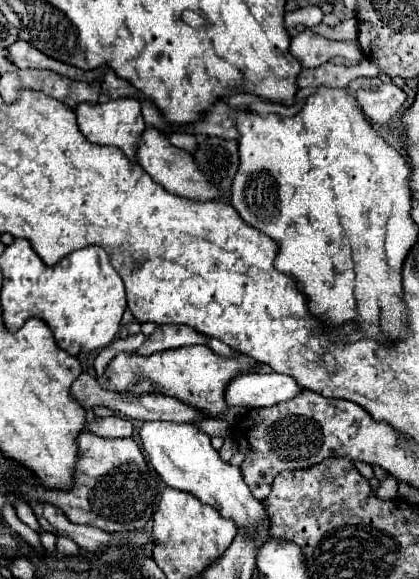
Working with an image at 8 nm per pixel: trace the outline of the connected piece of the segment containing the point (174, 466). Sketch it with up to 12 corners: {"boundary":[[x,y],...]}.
{"boundary":[[145,422],[139,438],[169,488],[251,536],[267,520],[241,470],[193,424]]}

